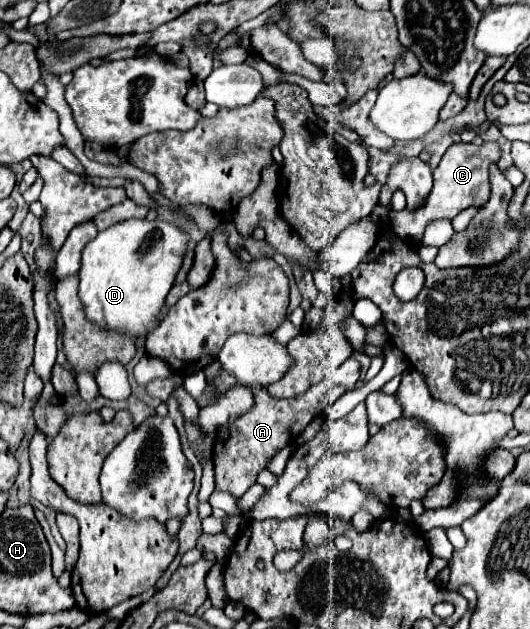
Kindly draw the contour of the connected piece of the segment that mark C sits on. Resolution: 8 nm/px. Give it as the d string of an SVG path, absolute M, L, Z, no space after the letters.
M482 143L482 145L452 145L440 165L434 169L434 187L426 199L426 203L416 211L390 211L390 221L400 235L400 239L410 243L420 243L424 229L430 221L436 219L454 219L462 209L476 205L482 207L490 197L490 185L488 185L488 165L492 161L498 161L500 147L496 143Z

